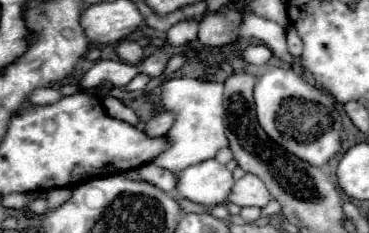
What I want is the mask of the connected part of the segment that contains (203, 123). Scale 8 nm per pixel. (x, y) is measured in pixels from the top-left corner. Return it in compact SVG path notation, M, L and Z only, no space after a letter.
M171 79L163 83L161 103L167 111L175 113L175 125L167 133L171 145L159 157L155 157L155 165L179 173L191 165L199 165L203 161L215 159L219 149L229 147L225 125L223 125L223 83L203 81L203 79Z

